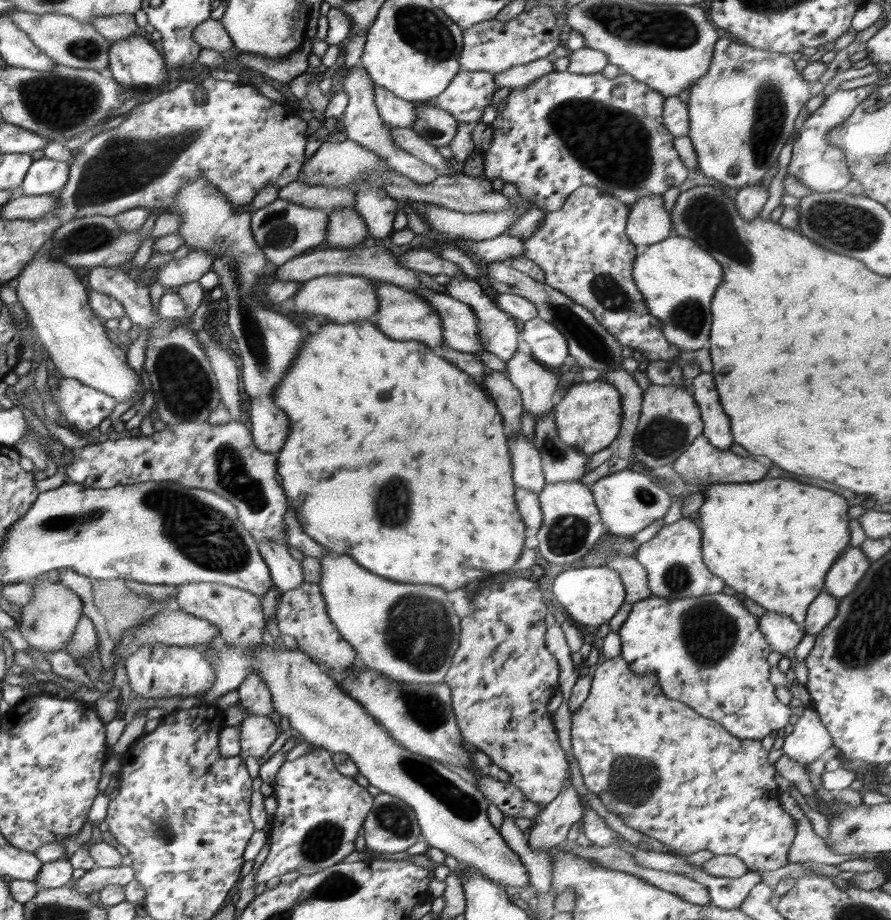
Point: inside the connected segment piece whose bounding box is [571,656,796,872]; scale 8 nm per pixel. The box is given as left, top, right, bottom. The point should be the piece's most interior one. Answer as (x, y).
(679, 777)

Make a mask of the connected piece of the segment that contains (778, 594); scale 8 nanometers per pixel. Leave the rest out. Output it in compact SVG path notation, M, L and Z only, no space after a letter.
M772 478L772 480L759 480L756 482L734 482L727 484L710 484L706 486L704 491L698 491L706 497L705 504L700 508L700 529L702 529L702 558L706 569L714 574L717 578L722 578L726 585L732 586L736 592L745 594L765 608L767 612L778 612L784 614L788 618L792 618L799 625L805 621L806 610L814 598L823 591L826 574L832 568L832 564L837 562L840 554L849 548L850 545L850 518L848 518L848 504L842 496L830 492L830 490L822 490L816 486L806 486L794 480L784 480L784 478Z

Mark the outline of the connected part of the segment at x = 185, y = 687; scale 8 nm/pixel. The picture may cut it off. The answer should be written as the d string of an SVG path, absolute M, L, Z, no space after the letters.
M162 643L144 645L124 662L132 695L147 700L172 696L199 696L206 693L212 681L216 679L210 662L204 658L199 648L192 646L170 646Z

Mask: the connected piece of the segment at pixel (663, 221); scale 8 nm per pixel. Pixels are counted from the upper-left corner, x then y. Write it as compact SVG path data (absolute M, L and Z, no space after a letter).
M662 194L644 196L629 209L626 236L639 251L670 236L671 218L664 210Z

